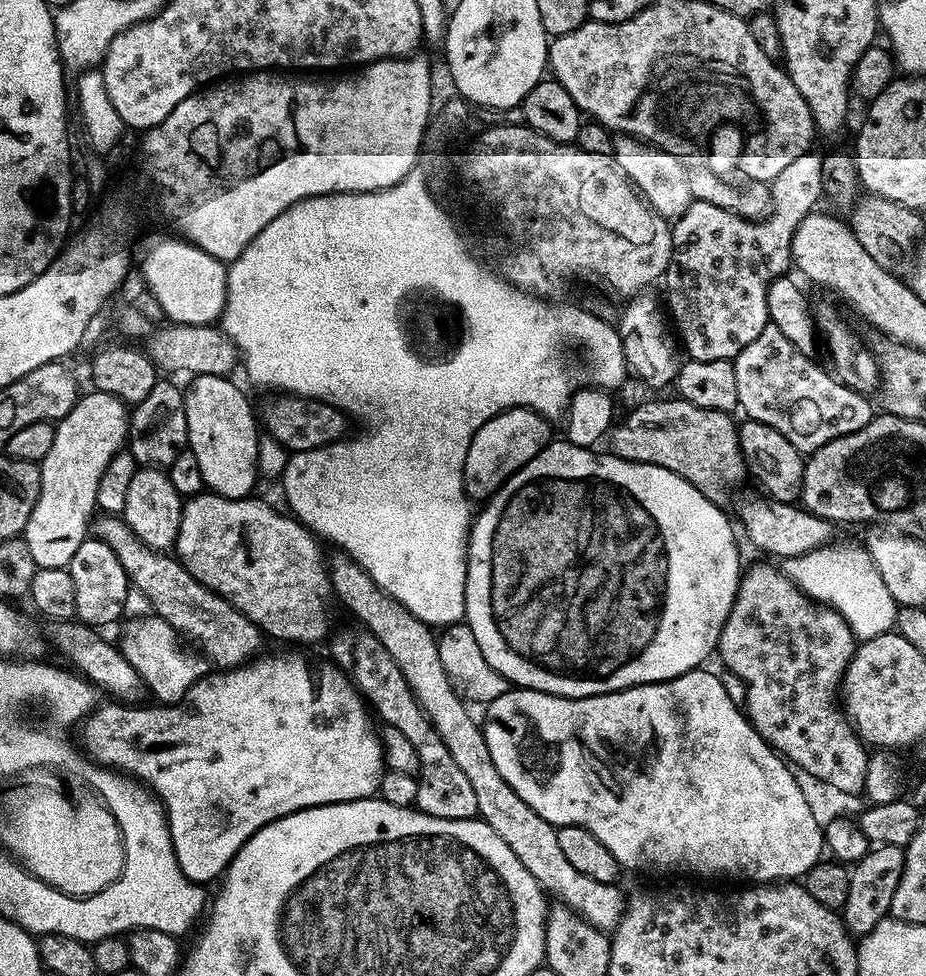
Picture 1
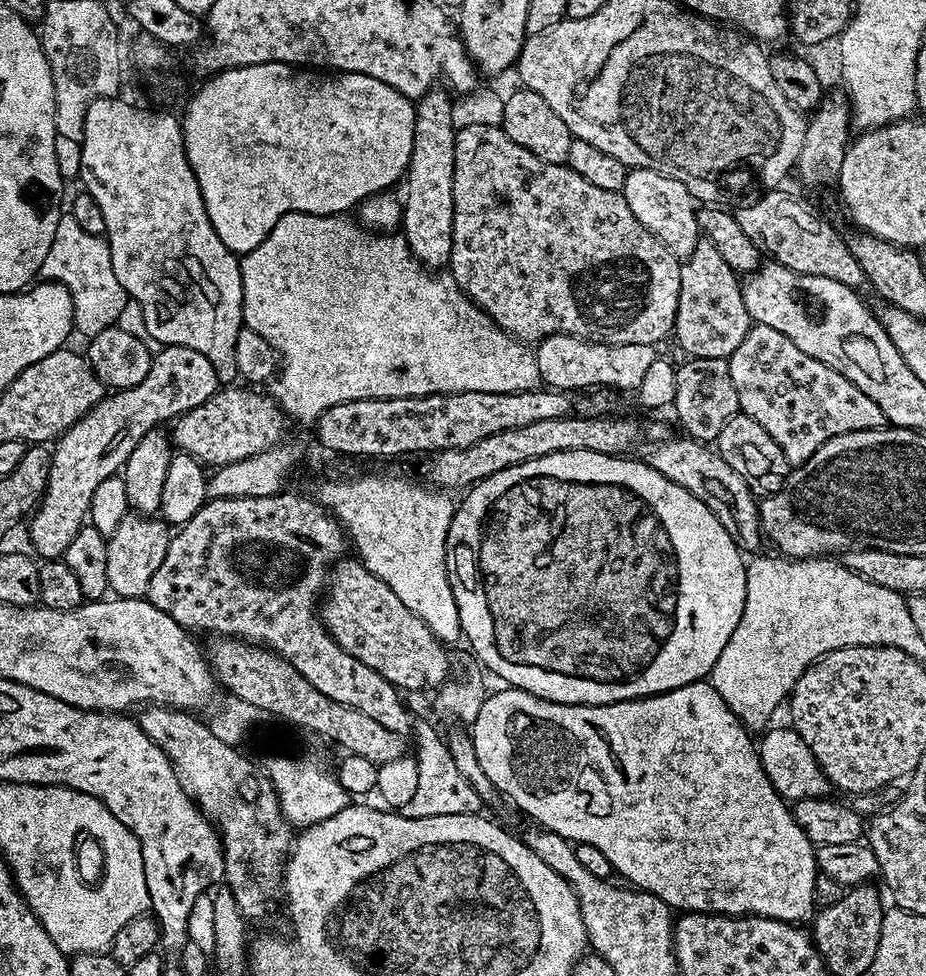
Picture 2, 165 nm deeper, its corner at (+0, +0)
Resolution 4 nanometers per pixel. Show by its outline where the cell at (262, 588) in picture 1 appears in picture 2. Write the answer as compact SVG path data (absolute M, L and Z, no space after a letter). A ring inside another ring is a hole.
M348 559L337 560L331 569L330 579L326 584L326 595L318 608L318 615L324 622L324 629L332 636L332 640L338 642L338 646L342 646L346 654L358 658L358 662L370 666L370 670L382 674L386 682L390 682L405 693L420 692L423 688L435 689L444 684L450 676L448 675L450 652L444 641L433 634L430 626L426 626L426 622L418 618L418 614L411 612L402 603L402 598L394 594L394 590L390 590L390 586L386 586L382 578L374 575L359 559Z

